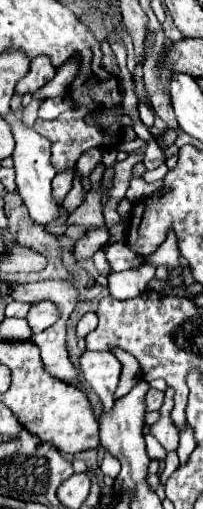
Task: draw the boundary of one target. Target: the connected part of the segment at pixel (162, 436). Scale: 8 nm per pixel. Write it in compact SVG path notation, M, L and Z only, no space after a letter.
M166 389L166 399L160 407L160 419L154 425L150 425L150 435L154 435L166 451L176 451L178 447L178 429L172 425L170 419L172 407L174 407L174 395L172 389Z

